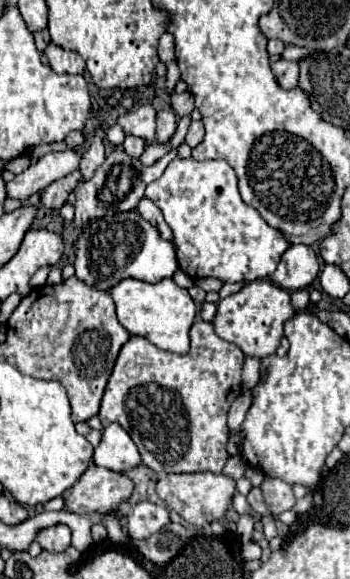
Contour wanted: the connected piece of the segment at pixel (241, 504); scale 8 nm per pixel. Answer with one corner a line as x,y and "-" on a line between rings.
237,493
237,495
233,497
233,505
231,505
231,507
233,507
237,513
241,513
241,515
251,515
255,521
261,521
261,515
251,509
251,505
249,505
247,499
245,499
245,495
241,495
241,493

